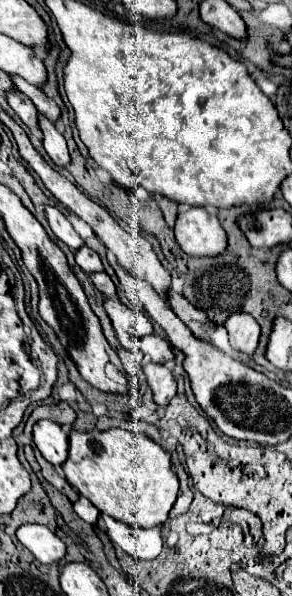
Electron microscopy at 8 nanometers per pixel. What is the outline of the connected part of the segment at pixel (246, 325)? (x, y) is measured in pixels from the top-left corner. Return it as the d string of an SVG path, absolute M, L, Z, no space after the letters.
M234 312L232 316L228 316L224 326L230 334L230 346L234 350L246 352L248 356L254 354L254 350L258 346L258 338L260 338L260 326L250 314Z

